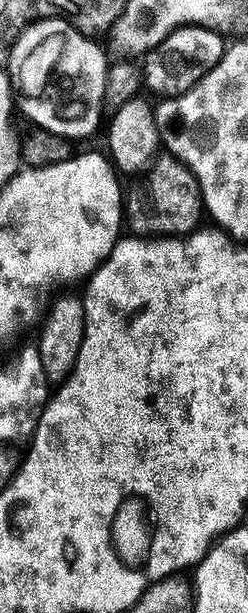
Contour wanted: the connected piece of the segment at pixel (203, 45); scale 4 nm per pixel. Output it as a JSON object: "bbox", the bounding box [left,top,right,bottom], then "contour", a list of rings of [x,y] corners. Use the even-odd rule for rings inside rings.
{"bbox":[140,26,226,96],"contour":[[[181,26],[173,30],[155,48],[143,56],[140,73],[143,75],[143,86],[154,90],[157,96],[172,96],[189,90],[209,69],[223,56],[226,39],[216,31],[202,26]]]}

